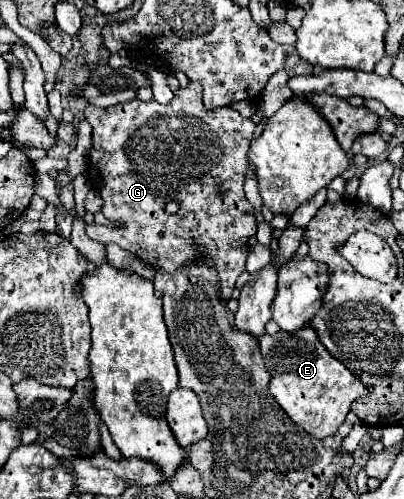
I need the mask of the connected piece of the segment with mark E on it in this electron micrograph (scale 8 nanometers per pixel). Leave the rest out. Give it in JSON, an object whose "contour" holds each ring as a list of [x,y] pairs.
{"contour":[[[303,327],[295,333],[279,331],[277,335],[263,335],[259,343],[265,365],[273,371],[269,393],[275,401],[309,435],[315,435],[317,439],[335,435],[339,425],[345,421],[351,403],[363,397],[367,387],[363,387],[357,375],[353,375],[323,347],[311,327]]]}

